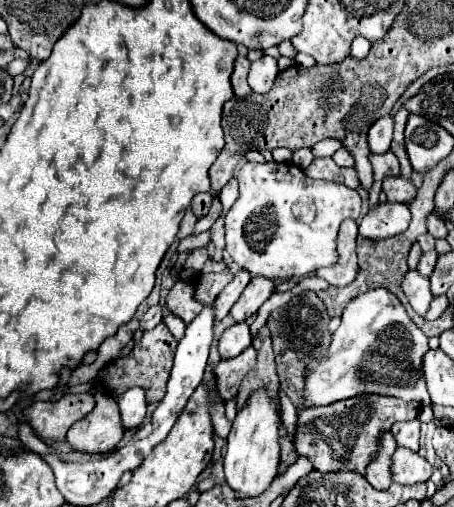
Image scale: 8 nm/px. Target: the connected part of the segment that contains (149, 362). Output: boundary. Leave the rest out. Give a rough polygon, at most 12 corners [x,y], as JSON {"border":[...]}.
{"border":[[163,322],[143,332],[129,356],[107,368],[117,398],[143,386],[163,400],[177,340]]}

